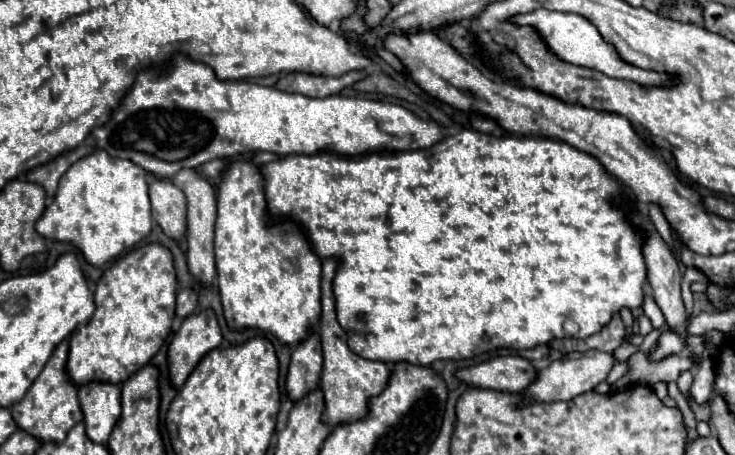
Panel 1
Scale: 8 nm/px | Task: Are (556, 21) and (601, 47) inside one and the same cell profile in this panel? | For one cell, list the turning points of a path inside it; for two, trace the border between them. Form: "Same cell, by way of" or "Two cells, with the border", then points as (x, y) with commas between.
Same cell, by way of (563, 32), (591, 47)

